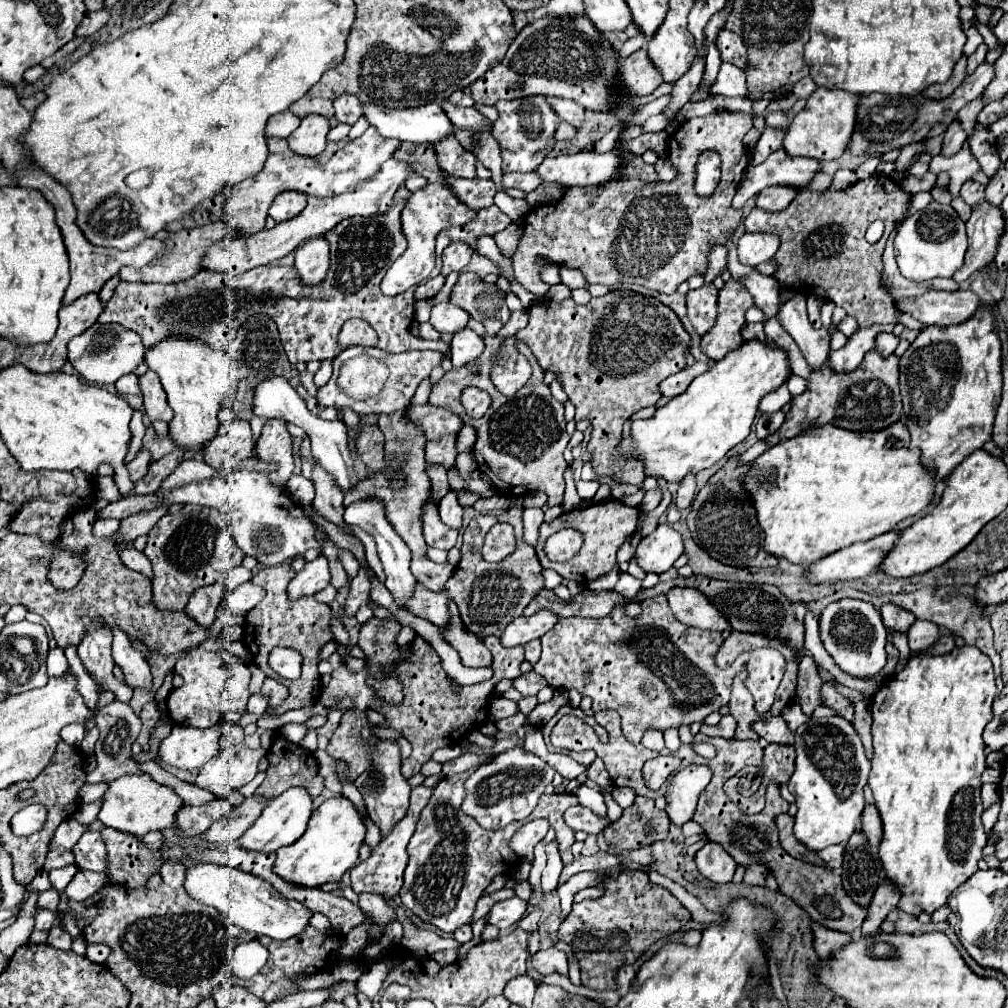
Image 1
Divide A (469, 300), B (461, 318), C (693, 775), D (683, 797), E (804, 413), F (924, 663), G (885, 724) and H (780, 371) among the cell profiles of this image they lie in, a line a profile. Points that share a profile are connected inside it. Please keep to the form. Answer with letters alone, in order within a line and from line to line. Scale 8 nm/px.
A
B
C D
E
F G
H

